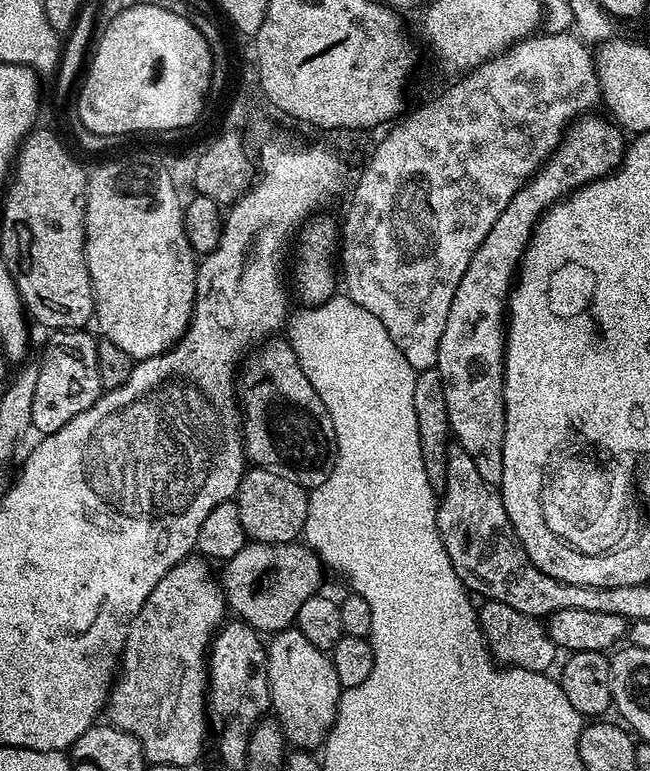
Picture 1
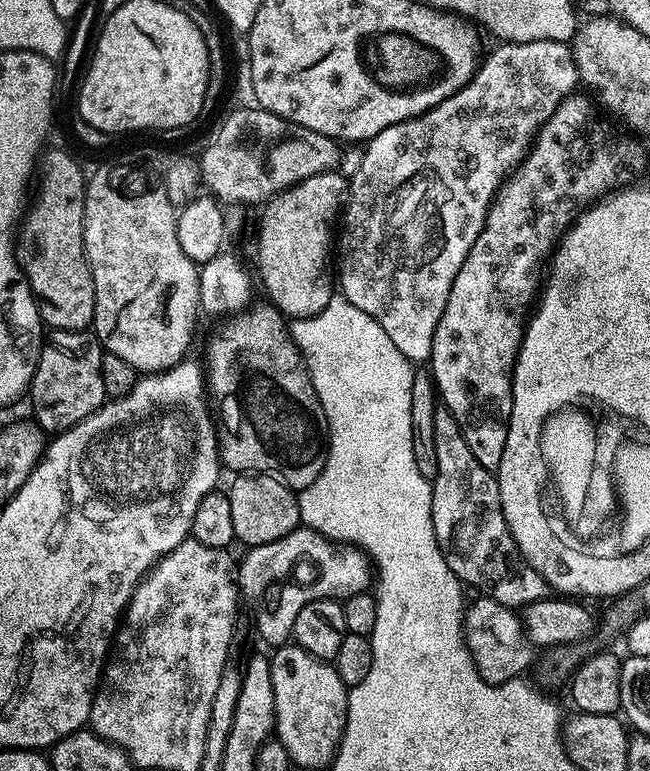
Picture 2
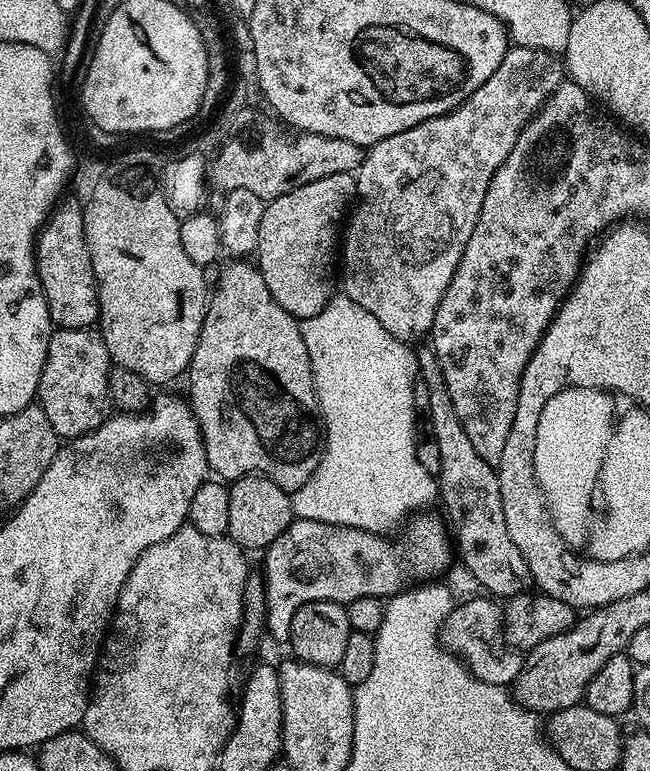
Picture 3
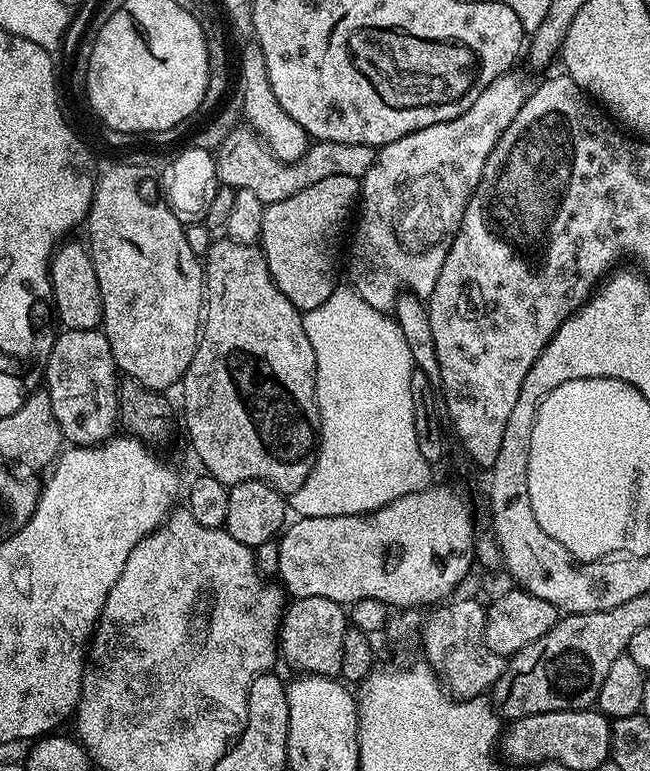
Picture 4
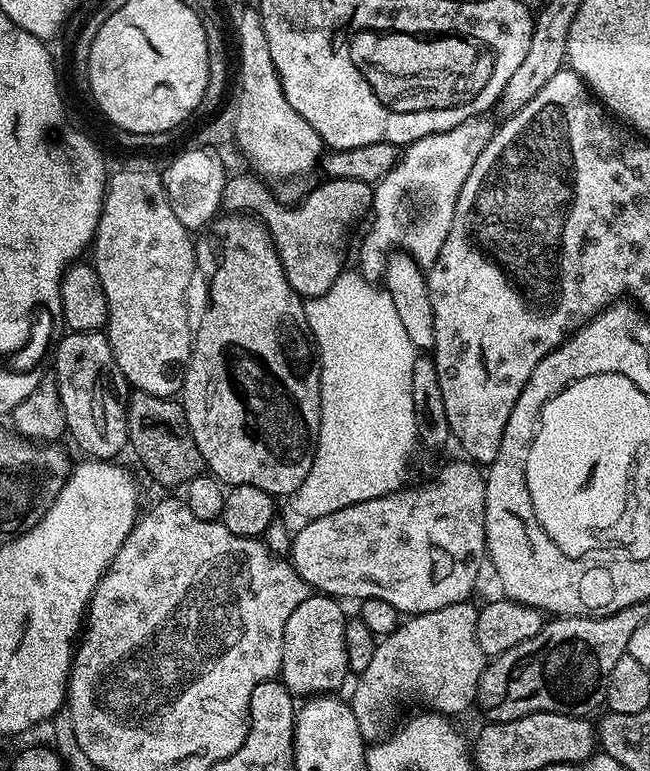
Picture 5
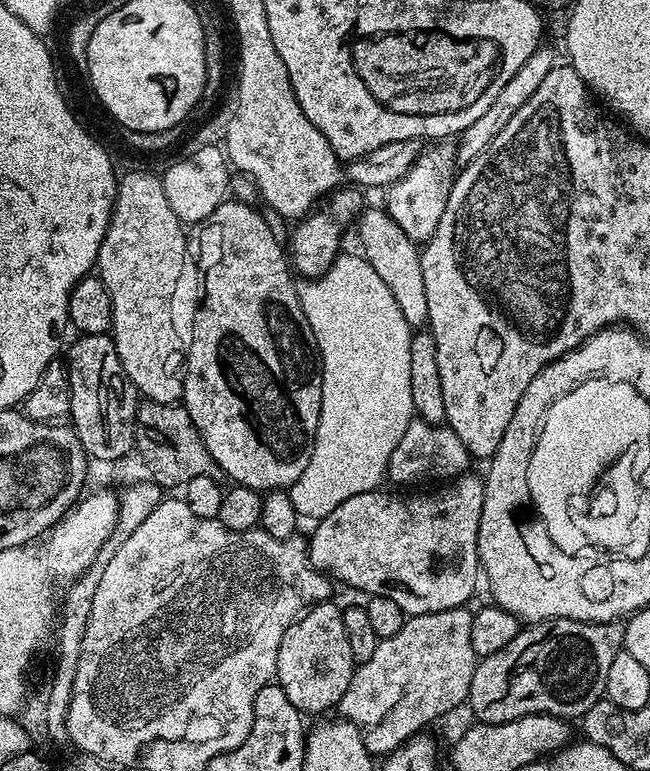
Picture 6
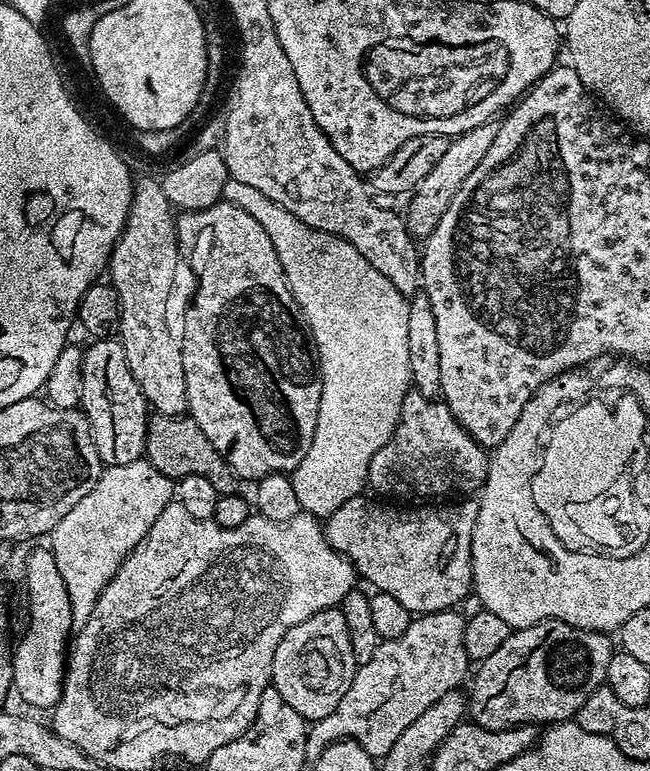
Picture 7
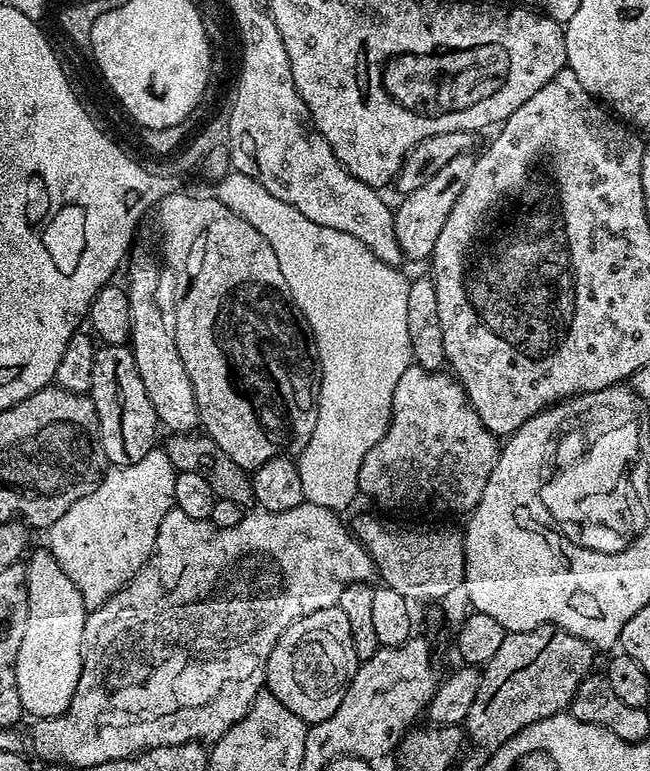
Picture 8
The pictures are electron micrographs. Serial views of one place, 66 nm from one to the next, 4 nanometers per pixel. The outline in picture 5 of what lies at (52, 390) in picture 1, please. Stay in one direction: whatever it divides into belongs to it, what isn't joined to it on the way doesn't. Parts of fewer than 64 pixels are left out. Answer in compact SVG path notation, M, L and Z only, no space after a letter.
M69 331L57 339L54 360L55 356L54 375L67 435L72 435L73 442L85 452L85 457L107 461L119 457L116 455L129 447L126 414L130 385L122 370L118 370L118 362L114 362L107 335L103 331Z

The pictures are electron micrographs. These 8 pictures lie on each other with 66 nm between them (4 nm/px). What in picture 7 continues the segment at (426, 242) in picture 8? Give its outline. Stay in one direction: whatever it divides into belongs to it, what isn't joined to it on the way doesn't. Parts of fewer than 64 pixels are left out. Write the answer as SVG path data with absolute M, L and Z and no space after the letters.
M493 118L482 126L474 126L474 130L466 130L449 143L446 154L442 154L434 170L430 170L430 174L426 174L426 178L422 178L422 182L411 193L412 201L408 204L408 212L406 211L406 223L408 233L413 238L427 238L438 226L438 222L442 222L442 214L446 214L450 202L454 202L454 194L462 190L462 182L466 182L474 166L478 166L478 162L486 158L486 150L494 146L494 138L498 138L499 129L500 120Z

